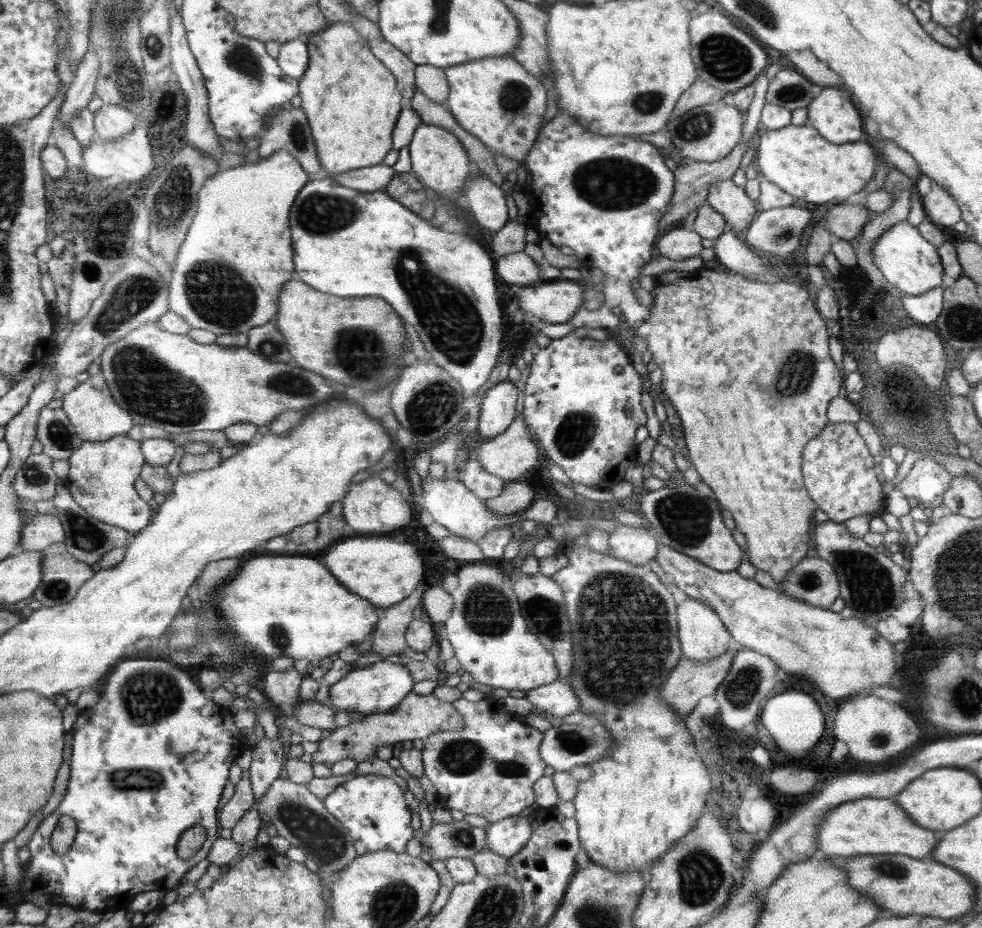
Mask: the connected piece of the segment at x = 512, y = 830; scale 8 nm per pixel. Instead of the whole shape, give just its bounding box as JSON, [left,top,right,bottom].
[485,814,532,858]

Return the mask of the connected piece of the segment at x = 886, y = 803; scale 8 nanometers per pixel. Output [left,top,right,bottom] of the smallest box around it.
[817,797,939,859]

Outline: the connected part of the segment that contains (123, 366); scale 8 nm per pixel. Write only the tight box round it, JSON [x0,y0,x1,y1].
[100,321,340,434]

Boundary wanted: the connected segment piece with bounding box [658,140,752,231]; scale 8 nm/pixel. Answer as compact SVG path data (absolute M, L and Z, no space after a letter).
M742 140L738 141L738 144L730 151L730 154L727 154L724 158L716 162L700 162L691 159L681 161L675 158L671 163L675 176L672 200L670 200L670 206L666 208L666 214L658 222L658 231L666 230L668 226L686 219L692 211L700 209L707 203L710 187L719 180L730 180L734 176L734 173L740 167L740 160L742 160L742 156L748 150L749 145L752 144L748 144Z

